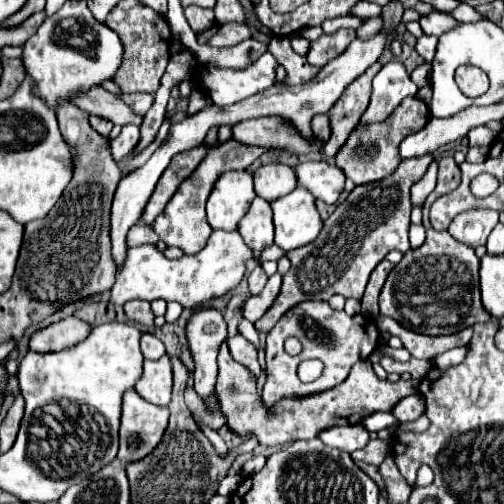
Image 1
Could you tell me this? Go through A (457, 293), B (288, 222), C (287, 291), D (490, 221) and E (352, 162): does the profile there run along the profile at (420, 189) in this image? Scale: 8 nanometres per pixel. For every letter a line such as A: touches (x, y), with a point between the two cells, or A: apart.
A: touches (435, 184)
B: apart
C: touches (416, 182)
D: apart
E: apart

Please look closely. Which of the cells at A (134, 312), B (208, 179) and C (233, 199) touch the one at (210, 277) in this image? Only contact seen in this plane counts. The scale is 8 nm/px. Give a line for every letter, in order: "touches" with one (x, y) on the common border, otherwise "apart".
A: touches (136, 299)
B: touches (202, 247)
C: touches (225, 230)

